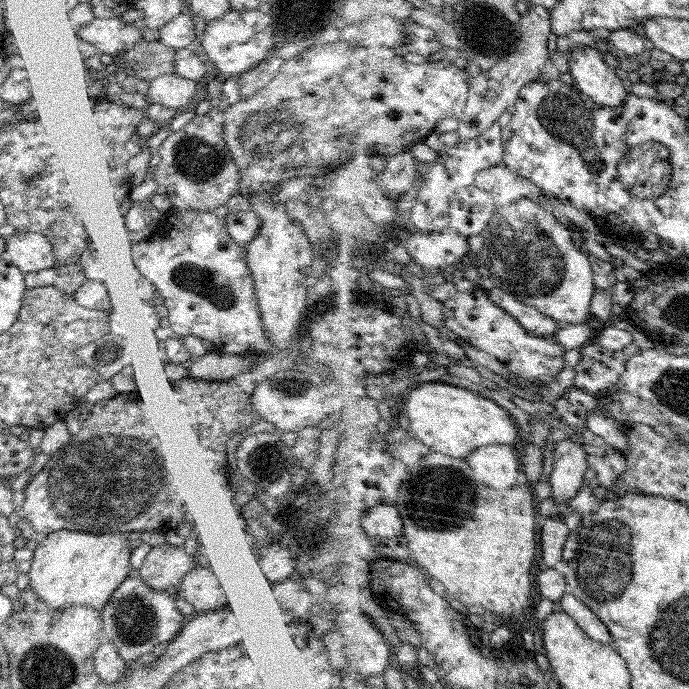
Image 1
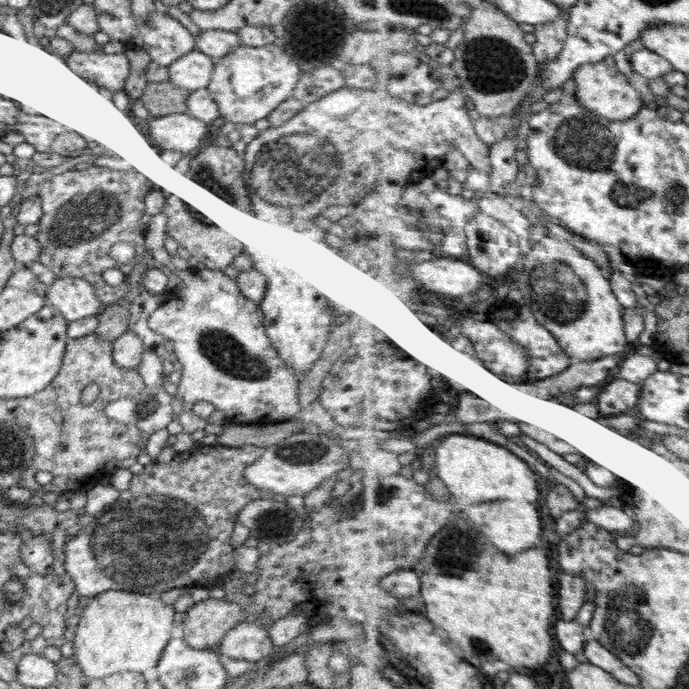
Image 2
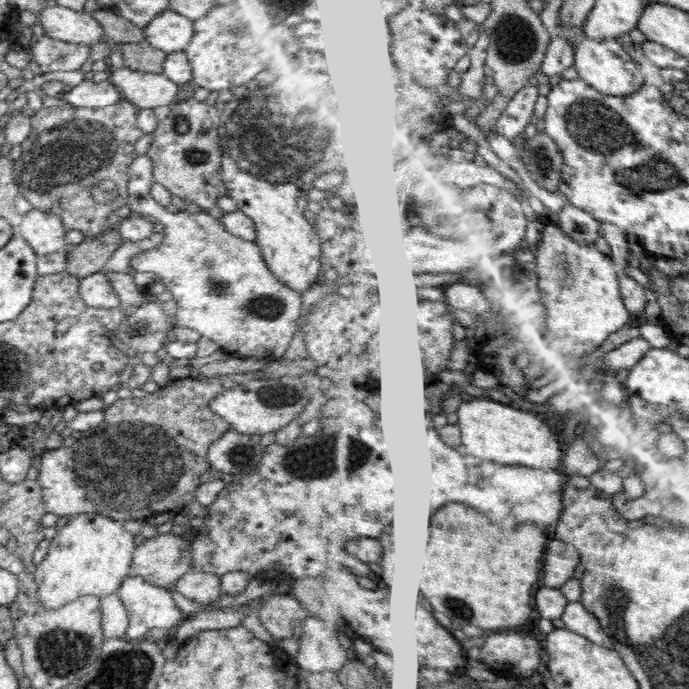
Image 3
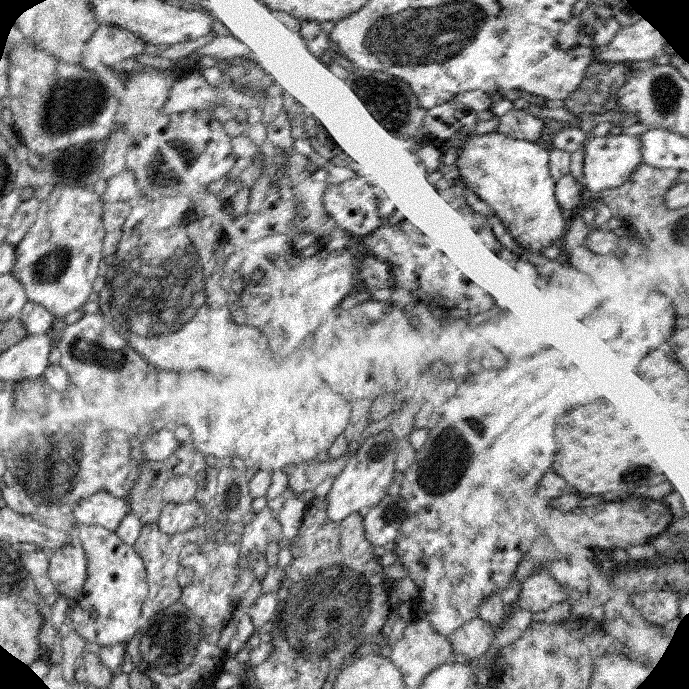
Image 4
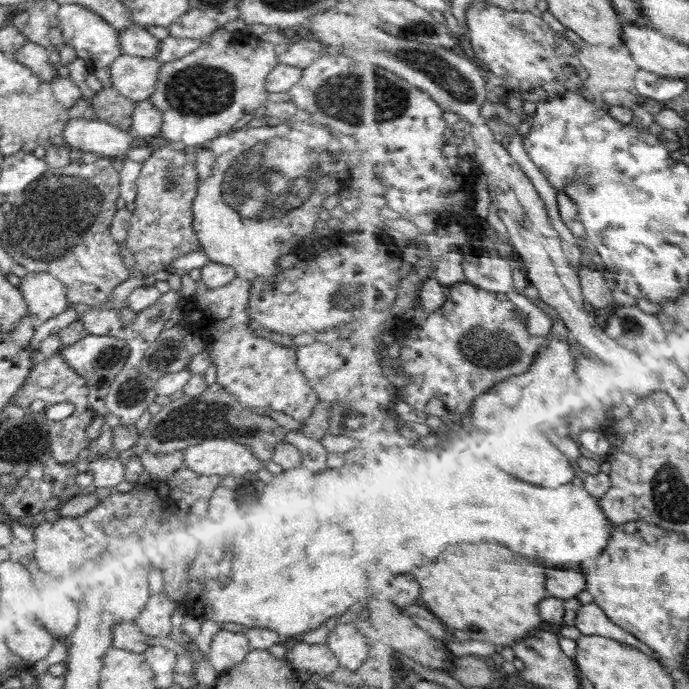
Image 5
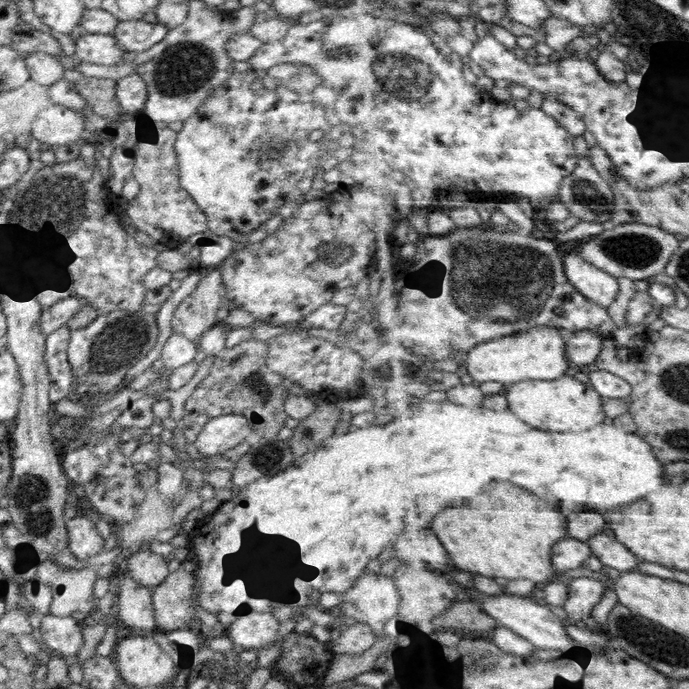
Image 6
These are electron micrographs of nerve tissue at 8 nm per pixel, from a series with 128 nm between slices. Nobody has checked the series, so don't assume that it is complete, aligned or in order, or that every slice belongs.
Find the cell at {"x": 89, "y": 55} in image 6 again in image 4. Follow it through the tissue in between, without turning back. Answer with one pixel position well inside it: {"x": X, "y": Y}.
{"x": 1, "y": 298}

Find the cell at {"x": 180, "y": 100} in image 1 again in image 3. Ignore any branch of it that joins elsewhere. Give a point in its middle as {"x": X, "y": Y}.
{"x": 146, "y": 90}

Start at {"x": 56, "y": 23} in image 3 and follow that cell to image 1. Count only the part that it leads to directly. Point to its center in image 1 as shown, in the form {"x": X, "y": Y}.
{"x": 114, "y": 37}

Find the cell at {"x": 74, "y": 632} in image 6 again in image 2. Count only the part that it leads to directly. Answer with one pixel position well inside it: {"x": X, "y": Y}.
{"x": 35, "y": 672}

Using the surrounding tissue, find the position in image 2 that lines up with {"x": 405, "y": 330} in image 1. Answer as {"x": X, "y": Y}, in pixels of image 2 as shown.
{"x": 428, "y": 383}

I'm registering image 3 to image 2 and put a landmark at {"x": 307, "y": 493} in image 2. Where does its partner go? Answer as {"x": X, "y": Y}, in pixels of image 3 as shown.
{"x": 286, "y": 437}

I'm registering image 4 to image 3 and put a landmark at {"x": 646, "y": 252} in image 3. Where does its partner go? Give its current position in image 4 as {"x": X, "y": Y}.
{"x": 515, "y": 87}

